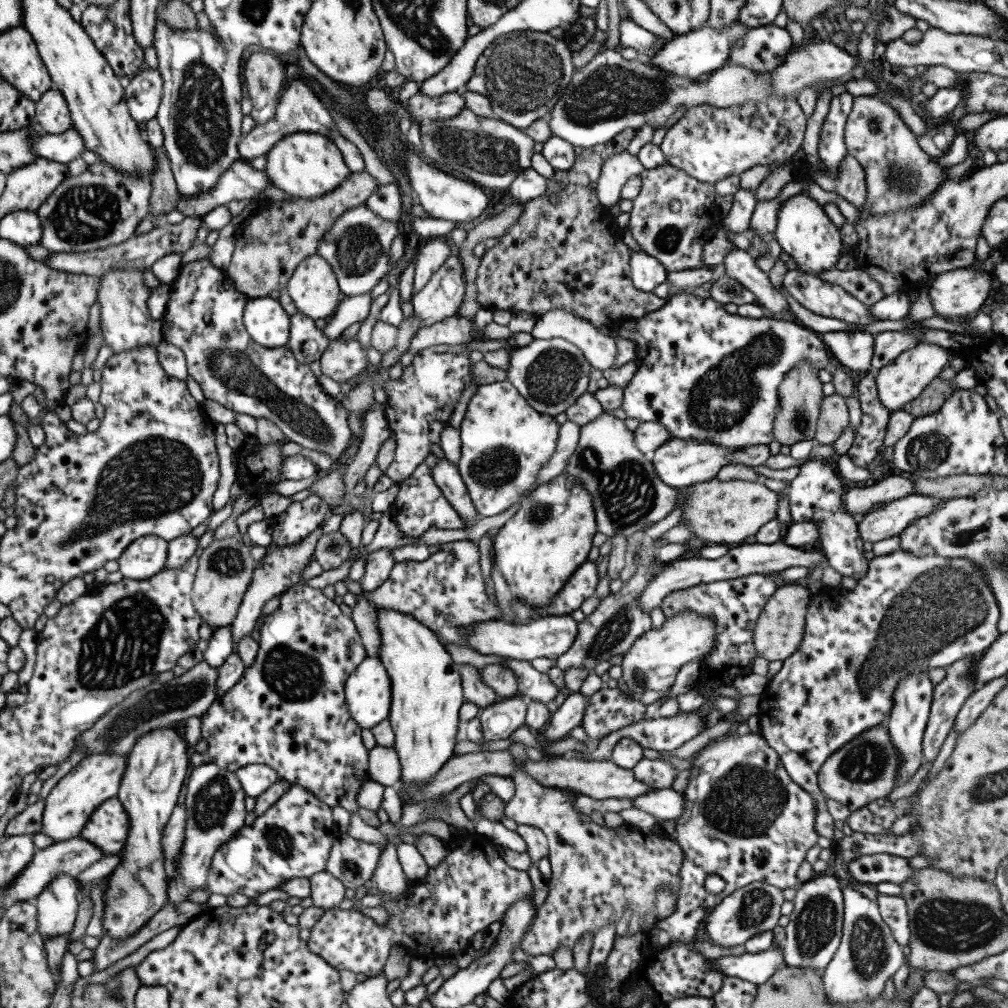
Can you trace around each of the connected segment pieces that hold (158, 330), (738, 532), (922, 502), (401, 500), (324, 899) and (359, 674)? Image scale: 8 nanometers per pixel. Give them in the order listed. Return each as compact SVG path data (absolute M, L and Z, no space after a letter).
M115 269L98 277L100 288L96 303L100 303L100 326L107 345L115 354L131 351L132 348L158 346L163 341L162 321L154 320L148 310L148 297L153 289L146 286L142 270Z
M715 477L686 487L685 492L685 496L677 492L674 510L681 511L682 520L692 532L691 538L704 543L726 546L741 544L777 517L779 495L763 482L754 483L743 479L722 481Z
M916 493L899 500L889 501L877 510L858 518L857 530L860 539L863 543L874 544L880 540L900 535L908 524L933 512L941 500Z
M426 464L418 465L408 479L402 480L398 484L399 494L390 508L395 524L414 543L418 542L424 534L428 533L428 530L434 528L439 530L463 529L462 516L456 513L456 510L448 503L431 473L432 469L428 468Z
M324 870L309 878L310 898L316 908L334 908L346 898L346 887L330 872Z
M366 657L346 680L348 712L361 729L374 728L390 714L392 683L380 659Z

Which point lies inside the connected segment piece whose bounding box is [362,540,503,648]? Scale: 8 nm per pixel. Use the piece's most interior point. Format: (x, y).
(446, 592)

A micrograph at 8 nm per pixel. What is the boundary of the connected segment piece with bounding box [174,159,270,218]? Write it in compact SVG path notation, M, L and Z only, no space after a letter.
M238 159L226 171L220 174L220 179L214 187L196 198L184 197L178 194L174 210L182 212L185 217L204 216L207 212L233 200L251 202L268 188L270 180L265 170L254 169L249 162Z

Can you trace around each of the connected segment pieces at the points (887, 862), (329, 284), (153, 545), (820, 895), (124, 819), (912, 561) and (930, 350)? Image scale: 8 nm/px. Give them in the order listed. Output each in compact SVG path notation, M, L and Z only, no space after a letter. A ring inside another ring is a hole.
M888 853L860 856L852 862L845 863L844 867L848 876L870 886L879 882L904 884L916 874L916 869L911 868L908 864L907 857L894 856Z
M318 254L300 262L286 290L299 312L314 320L330 318L343 296L332 266Z
M142 536L132 542L117 560L123 576L132 580L152 578L166 566L168 544L156 536Z
M830 874L814 875L796 888L794 909L789 915L788 925L785 926L783 962L787 967L811 969L820 975L833 960L842 941L844 897L841 880Z
M116 796L105 800L88 818L80 837L100 847L106 856L120 853L128 836L128 813Z
M896 549L894 552L888 553L884 556L875 556L869 561L868 570L862 579L857 580L856 587L848 590L842 587L841 584L832 587L823 585L820 589L813 590L813 598L806 616L806 628L804 628L804 636L802 636L802 644L798 650L783 660L781 670L769 679L768 686L765 692L760 695L760 708L757 712L759 731L762 737L768 742L772 750L776 750L780 755L780 760L784 769L790 778L800 785L804 791L814 797L816 801L816 822L814 822L814 829L818 832L818 836L825 836L831 840L836 841L838 833L834 827L834 819L828 812L826 796L820 786L818 786L818 773L820 766L833 753L855 740L862 732L866 732L868 728L876 728L880 724L887 724L892 706L894 706L894 692L896 686L912 676L912 674L926 674L933 668L945 668L957 660L962 660L966 656L974 656L984 652L992 643L996 642L1000 635L997 624L1000 618L998 604L995 597L992 595L992 588L986 584L984 578L984 570L978 564L974 564L968 558L944 558L944 556L914 556L906 550ZM825 592L831 592L832 602L836 602L836 610L828 610L826 608L826 596L821 596Z
M922 342L902 352L901 356L897 356L892 362L879 368L875 373L875 381L877 384L877 394L880 402L884 404L884 408L888 408L890 412L896 410L908 409L910 402L916 400L920 396L920 392L938 377L944 366L950 360L950 352L948 349L936 344Z

